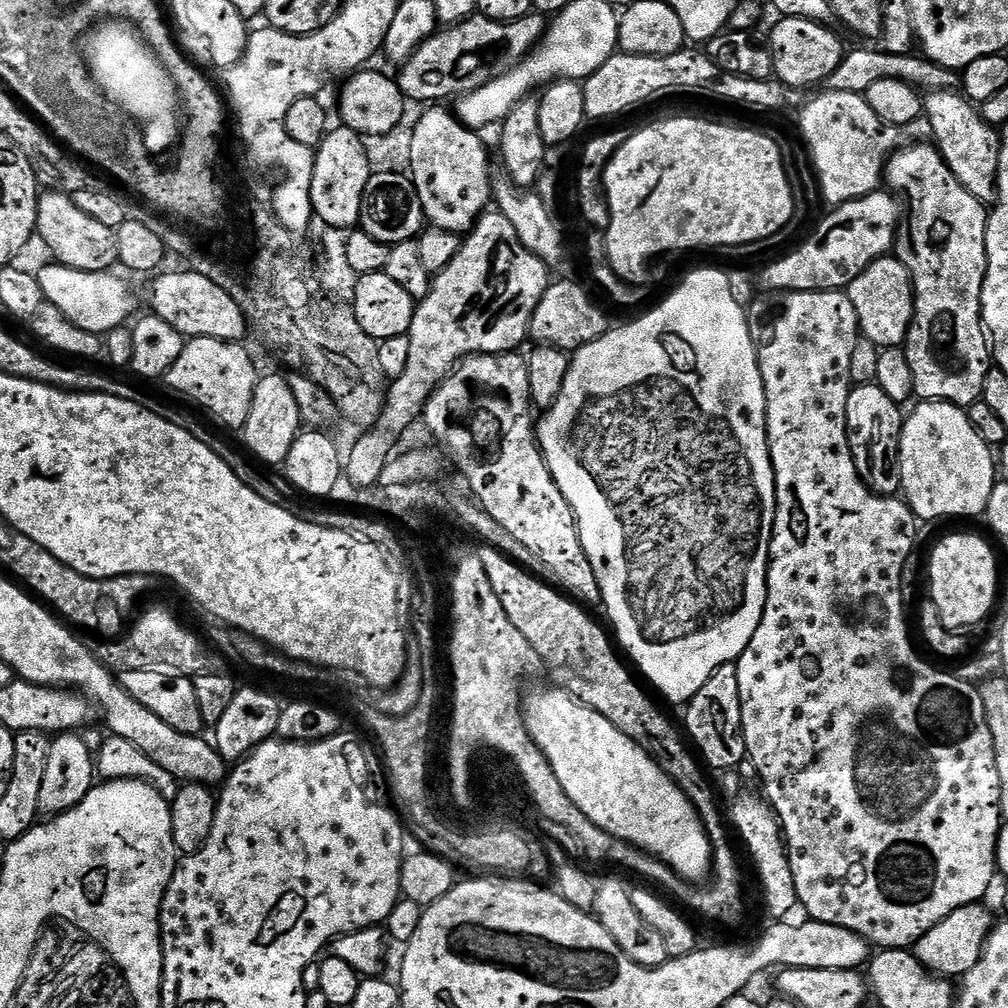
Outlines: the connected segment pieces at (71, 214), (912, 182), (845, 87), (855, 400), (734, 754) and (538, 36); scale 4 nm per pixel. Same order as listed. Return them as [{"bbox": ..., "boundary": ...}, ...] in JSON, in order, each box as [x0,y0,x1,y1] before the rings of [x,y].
[{"bbox":[35,191,114,272],"boundary":[[[45,191],[36,202],[35,235],[52,251],[51,259],[68,268],[83,272],[106,272],[113,267],[113,257],[109,255],[114,244],[113,233],[102,222],[90,218],[73,202],[67,192]]]},{"bbox":[883,142,993,406],"boundary":[[[912,142],[907,146],[897,148],[895,152],[889,155],[888,162],[884,166],[883,179],[886,181],[887,191],[899,197],[903,207],[906,209],[906,222],[901,223],[896,234],[894,256],[895,259],[902,262],[902,266],[912,276],[912,293],[916,296],[916,309],[912,315],[912,325],[908,331],[908,338],[902,345],[906,358],[910,362],[910,370],[914,370],[914,393],[917,397],[920,396],[919,399],[921,401],[945,400],[947,404],[967,406],[983,397],[986,374],[993,363],[990,340],[986,335],[986,329],[982,323],[980,314],[980,299],[982,298],[982,290],[984,289],[984,275],[988,269],[986,230],[988,229],[989,209],[986,207],[985,201],[974,198],[974,194],[970,194],[964,189],[962,182],[958,182],[958,178],[954,178],[950,166],[946,166],[944,159],[940,157],[938,149],[928,142]]]},{"bbox":[826,46,962,94],"boundary":[[[864,46],[868,48],[856,48],[845,51],[844,61],[830,74],[826,81],[829,92],[845,92],[846,94],[867,94],[874,82],[883,80],[901,80],[921,93],[930,92],[954,92],[961,87],[962,76],[959,71],[947,68],[936,61],[928,59],[923,54],[890,54],[876,46]]]},{"bbox":[846,383,905,496],"boundary":[[[876,383],[858,384],[848,393],[848,401],[846,402],[846,430],[848,431],[848,445],[850,446],[850,454],[854,458],[854,466],[858,470],[858,478],[862,478],[862,482],[871,490],[880,496],[896,496],[901,491],[900,486],[900,435],[904,429],[905,413],[902,411],[901,405],[894,402],[894,398],[886,395],[886,390],[882,390]]]},{"bbox":[684,663,748,770],"boundary":[[[735,663],[722,665],[708,679],[706,686],[698,690],[696,697],[688,701],[686,711],[688,713],[685,714],[684,720],[688,723],[687,735],[690,740],[692,735],[691,743],[694,748],[696,743],[695,751],[699,753],[709,769],[712,767],[720,768],[719,770],[736,770],[740,768],[740,763],[745,763],[748,751],[742,730],[742,706],[738,694],[738,674]]]},{"bbox":[398,14,546,106],"boundary":[[[477,14],[460,24],[441,27],[432,33],[429,40],[422,42],[407,62],[399,69],[398,83],[405,101],[417,100],[420,106],[428,106],[433,102],[448,102],[453,98],[459,98],[466,92],[478,90],[486,82],[490,82],[495,76],[508,71],[509,68],[520,63],[537,44],[544,38],[546,20],[543,15],[529,14],[521,20],[492,20],[489,16]]]}]

